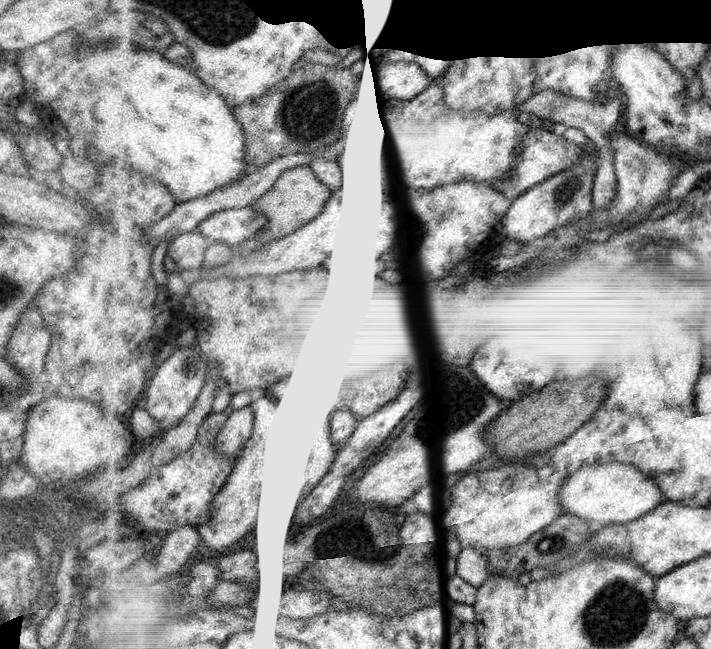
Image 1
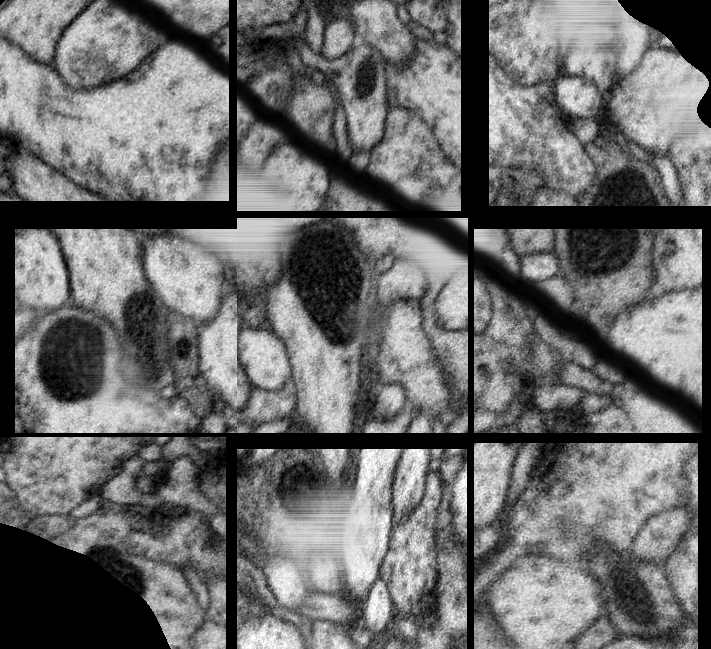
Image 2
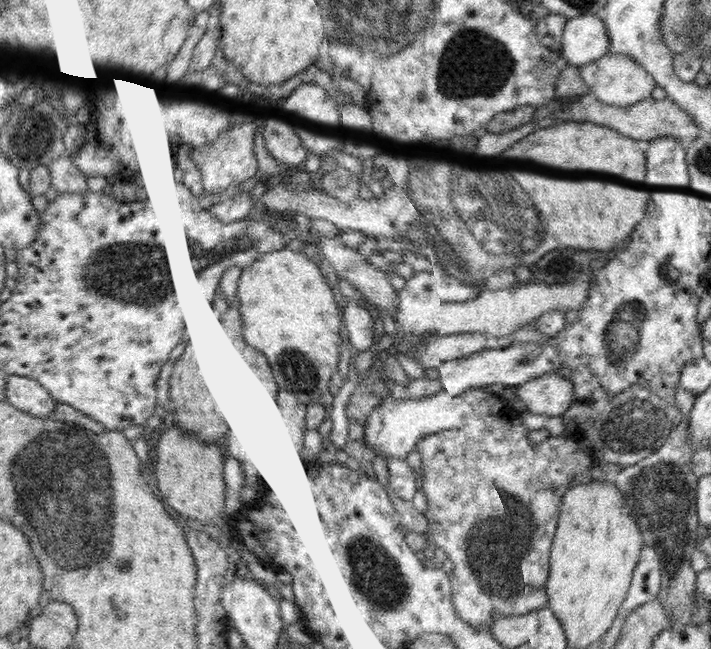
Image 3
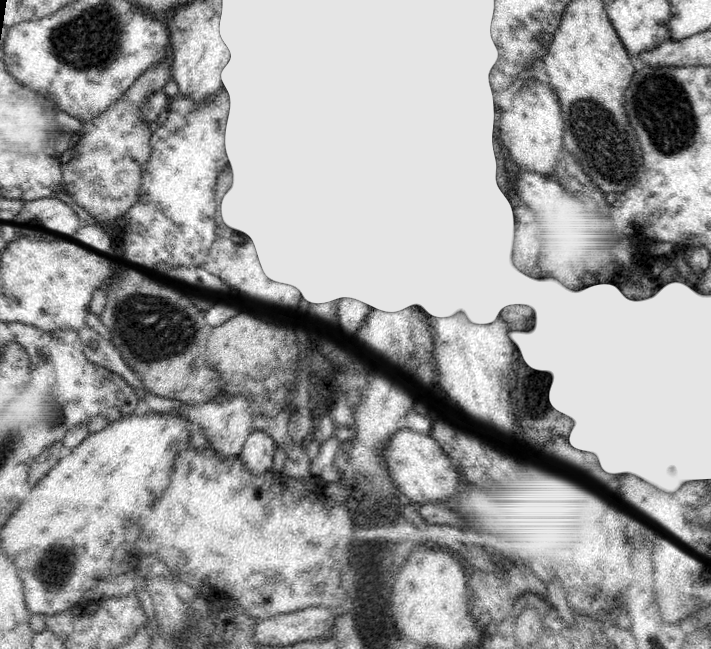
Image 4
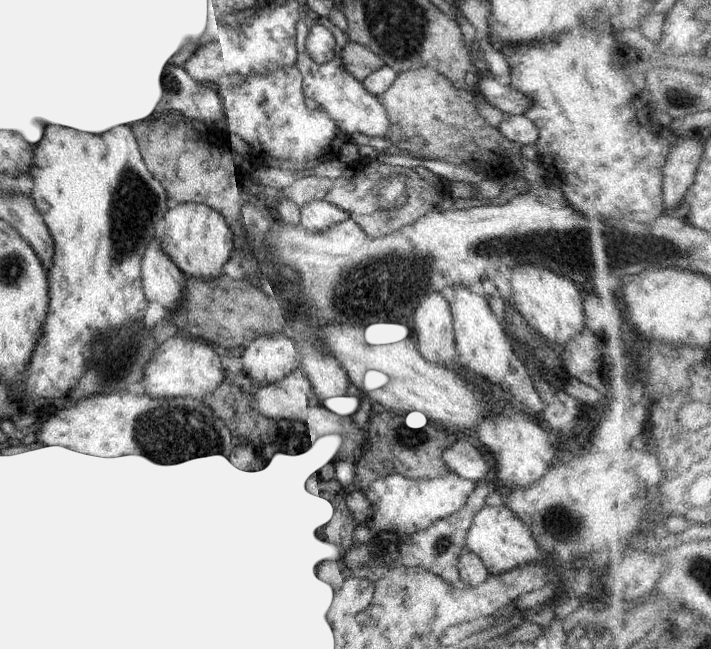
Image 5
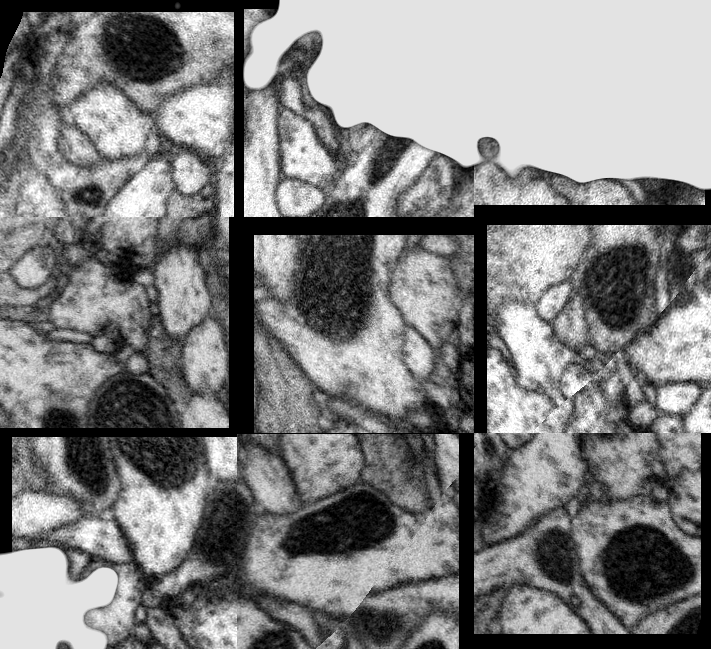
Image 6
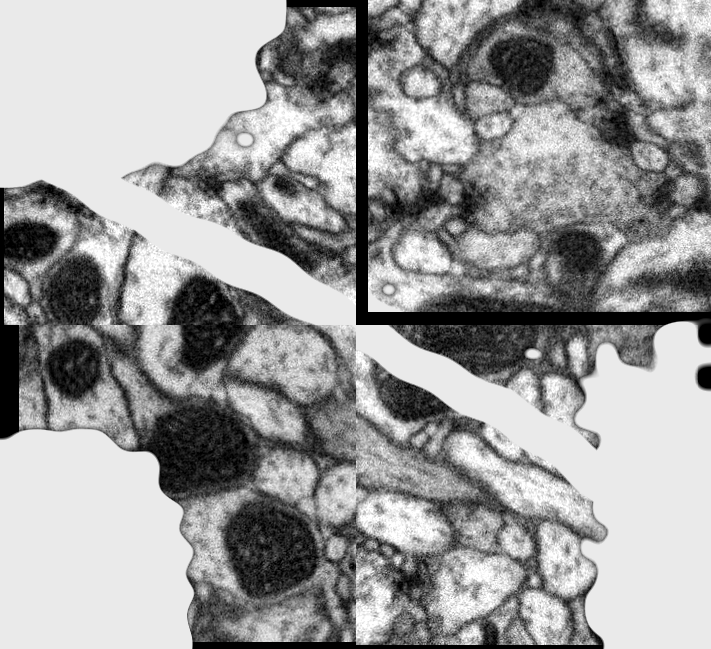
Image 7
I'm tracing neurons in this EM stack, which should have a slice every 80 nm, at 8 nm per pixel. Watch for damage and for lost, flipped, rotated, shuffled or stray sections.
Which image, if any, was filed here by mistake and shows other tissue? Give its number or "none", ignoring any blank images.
3

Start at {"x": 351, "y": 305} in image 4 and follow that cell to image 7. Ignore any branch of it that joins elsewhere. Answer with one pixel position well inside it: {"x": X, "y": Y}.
{"x": 417, "y": 249}

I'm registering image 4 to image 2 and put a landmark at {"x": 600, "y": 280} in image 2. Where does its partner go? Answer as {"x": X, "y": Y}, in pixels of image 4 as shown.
{"x": 177, "y": 355}

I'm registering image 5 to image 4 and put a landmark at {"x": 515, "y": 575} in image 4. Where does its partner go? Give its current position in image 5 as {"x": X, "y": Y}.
{"x": 648, "y": 397}

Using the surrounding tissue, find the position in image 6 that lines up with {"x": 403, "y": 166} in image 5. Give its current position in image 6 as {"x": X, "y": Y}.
{"x": 463, "y": 273}

